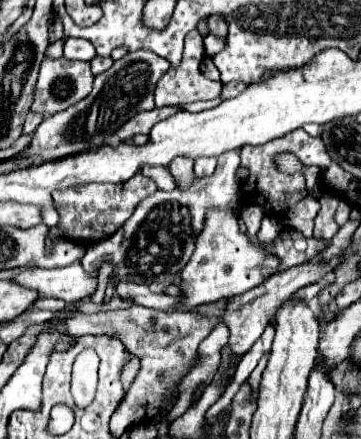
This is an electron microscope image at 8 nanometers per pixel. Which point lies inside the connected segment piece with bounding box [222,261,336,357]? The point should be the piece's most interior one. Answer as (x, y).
(247, 315)

